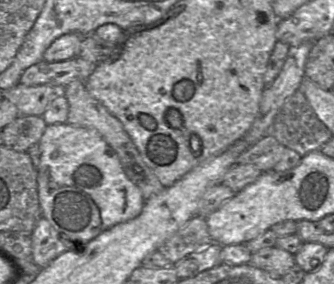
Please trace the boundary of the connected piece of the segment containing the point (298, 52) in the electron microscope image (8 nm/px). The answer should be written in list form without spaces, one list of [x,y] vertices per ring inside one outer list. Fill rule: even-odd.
[[[304,42],[289,48],[285,63],[276,79],[262,93],[259,113],[244,139],[250,146],[269,133],[276,114],[285,99],[300,89],[305,78],[305,64],[314,42]]]

